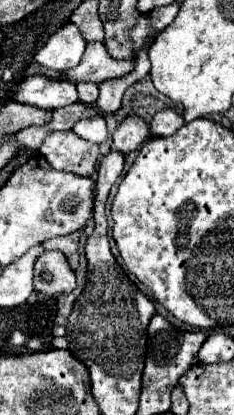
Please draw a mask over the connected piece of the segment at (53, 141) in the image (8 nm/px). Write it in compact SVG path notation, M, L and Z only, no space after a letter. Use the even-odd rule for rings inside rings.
M51 131L41 145L41 155L53 169L91 177L97 169L99 145L81 139L73 131Z

